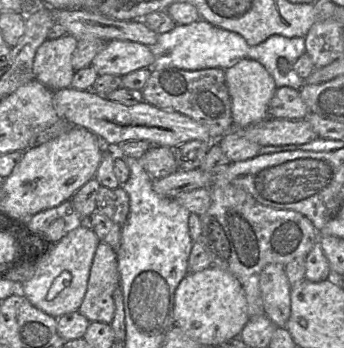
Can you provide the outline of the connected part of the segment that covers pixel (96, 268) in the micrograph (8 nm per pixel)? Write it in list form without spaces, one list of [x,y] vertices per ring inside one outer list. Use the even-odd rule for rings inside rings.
[[[100,241],[91,266],[87,291],[79,312],[90,322],[111,324],[115,312],[113,293],[120,286],[116,251]]]

